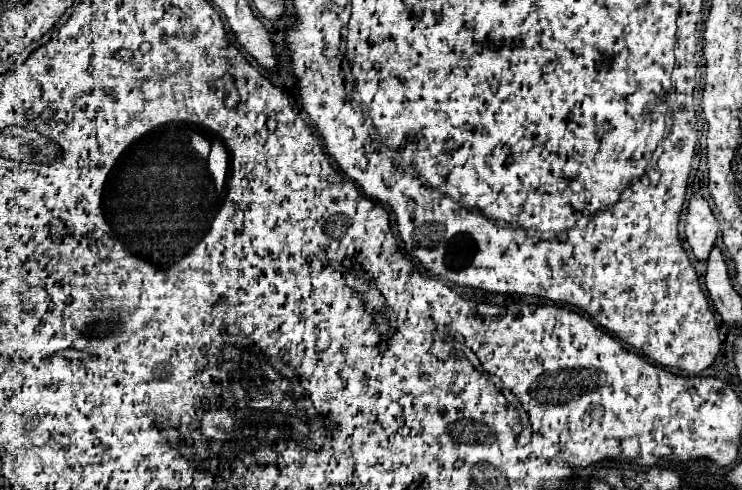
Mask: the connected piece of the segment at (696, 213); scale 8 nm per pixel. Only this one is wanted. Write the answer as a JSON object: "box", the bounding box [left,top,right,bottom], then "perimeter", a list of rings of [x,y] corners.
{"box":[686,195,718,261],"perimeter":[[[694,195],[686,215],[686,239],[698,261],[706,261],[718,237],[718,221],[710,211],[710,205]]]}

